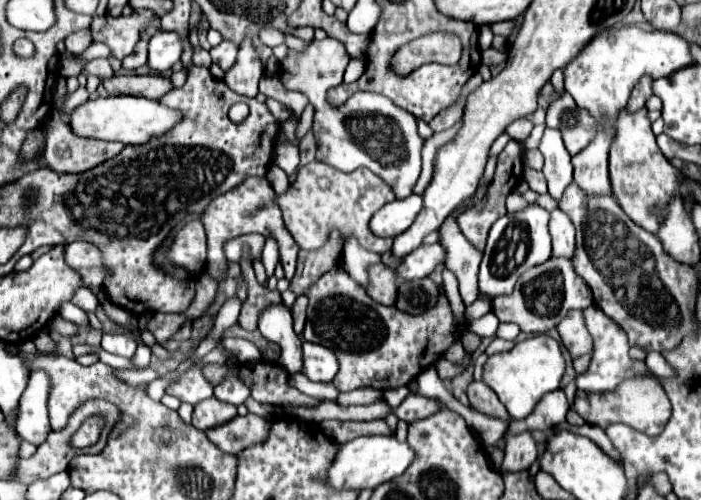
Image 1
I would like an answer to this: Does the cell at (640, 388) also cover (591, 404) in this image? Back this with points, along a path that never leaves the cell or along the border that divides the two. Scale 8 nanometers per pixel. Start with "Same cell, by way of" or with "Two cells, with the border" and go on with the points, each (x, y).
Same cell, by way of (619, 403)

